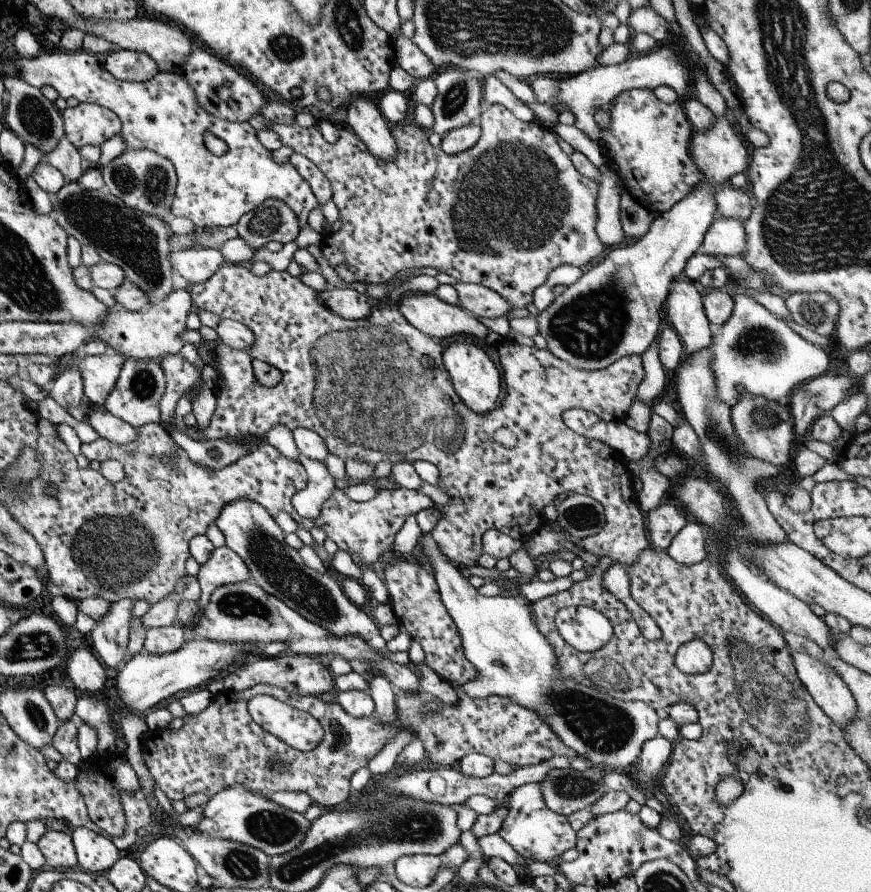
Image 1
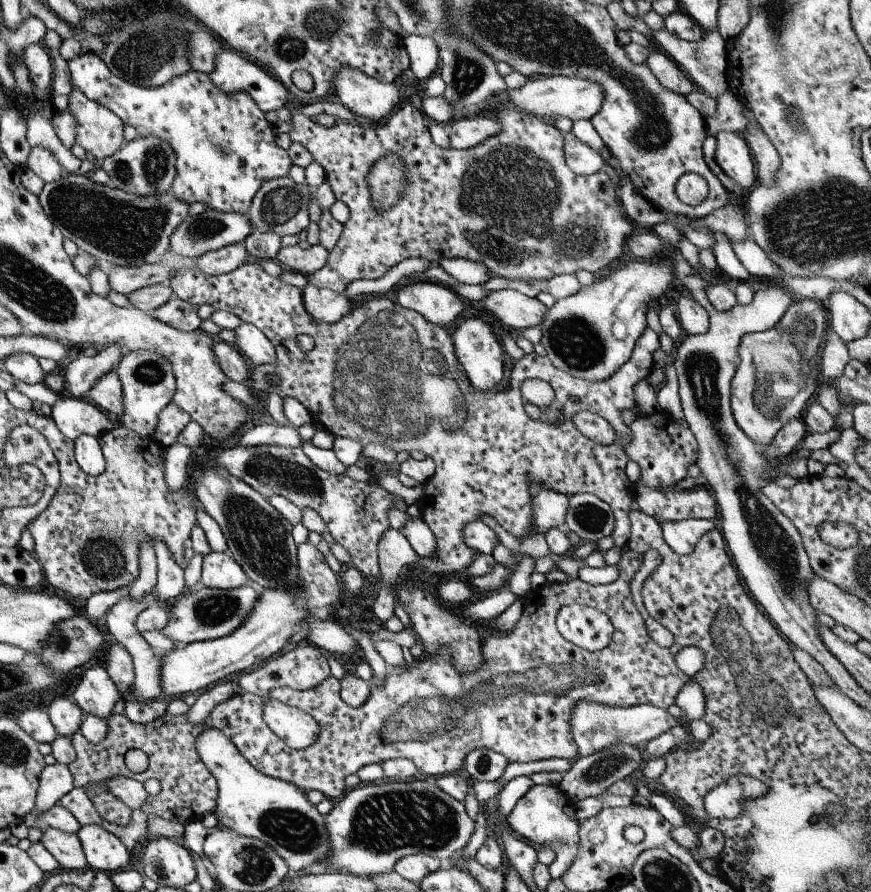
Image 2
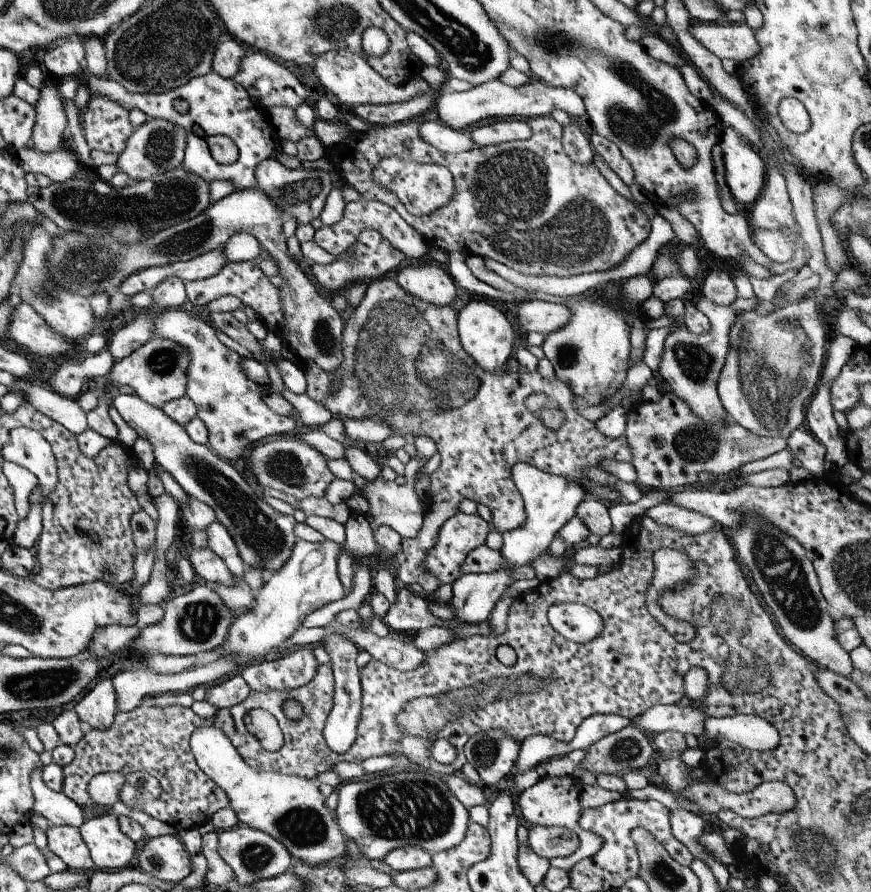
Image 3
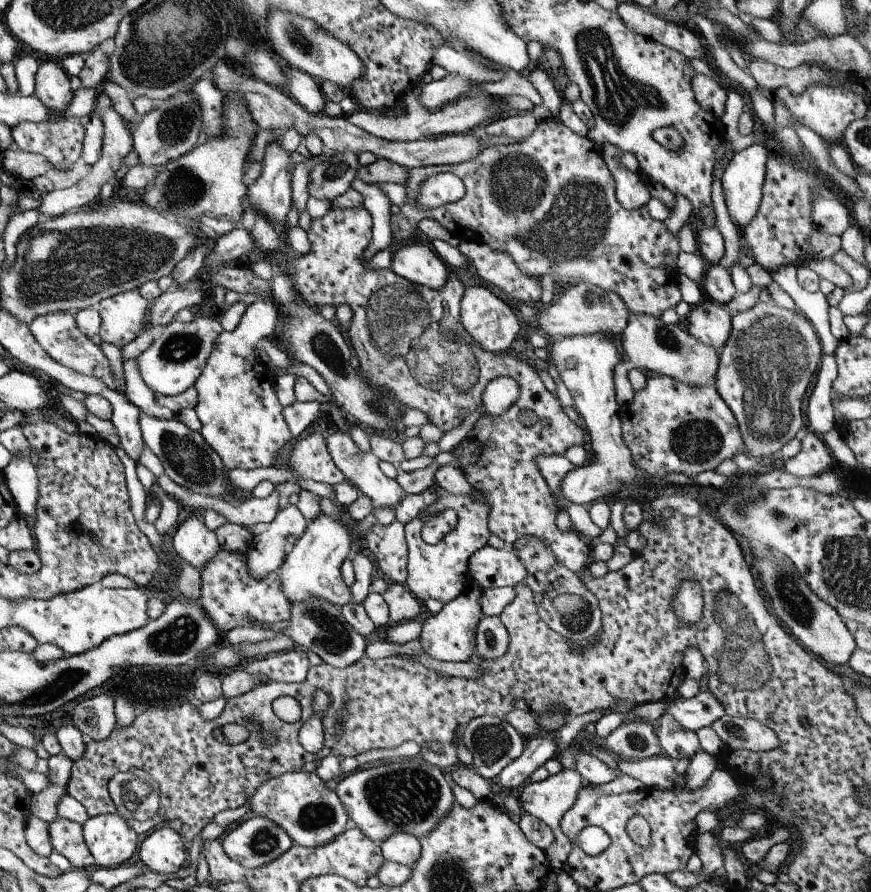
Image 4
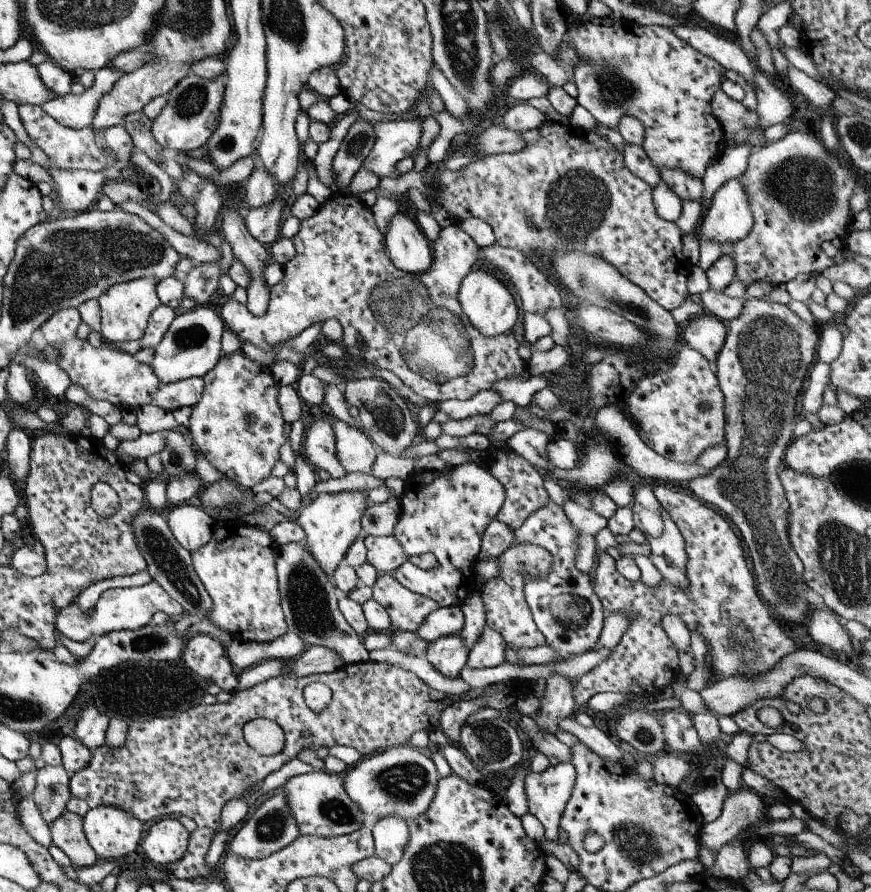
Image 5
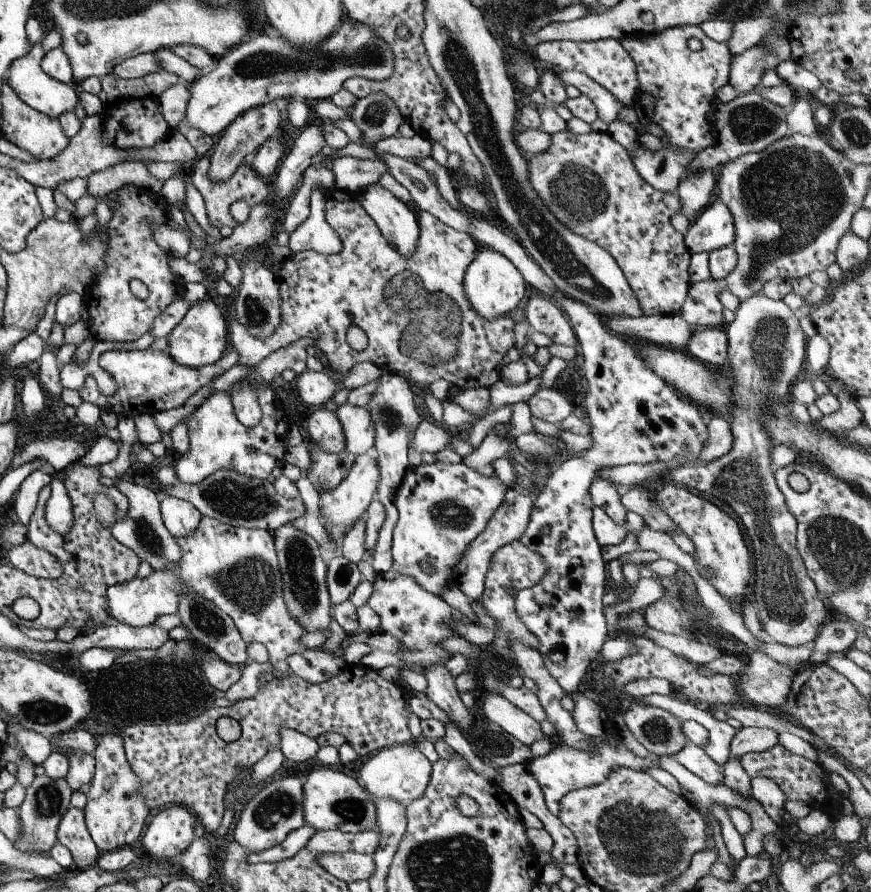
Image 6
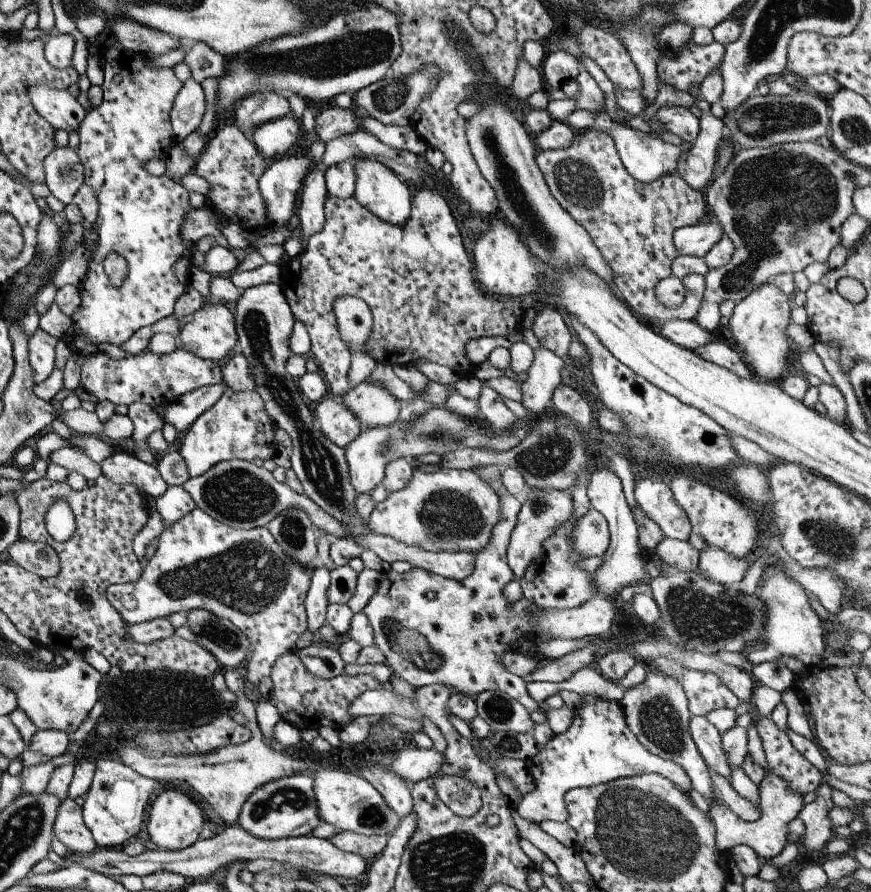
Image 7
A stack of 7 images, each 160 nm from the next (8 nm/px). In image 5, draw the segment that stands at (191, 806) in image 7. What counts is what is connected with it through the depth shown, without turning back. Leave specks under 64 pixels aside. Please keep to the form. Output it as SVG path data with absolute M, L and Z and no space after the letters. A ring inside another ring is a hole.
M163 817L155 821L140 840L147 863L165 866L177 862L185 852L189 835L176 817Z

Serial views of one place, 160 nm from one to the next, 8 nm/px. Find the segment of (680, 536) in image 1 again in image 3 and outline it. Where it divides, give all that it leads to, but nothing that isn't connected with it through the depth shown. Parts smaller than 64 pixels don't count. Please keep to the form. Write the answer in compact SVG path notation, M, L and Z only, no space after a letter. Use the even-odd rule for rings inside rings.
M657 504L645 510L644 514L651 518L655 524L689 534L689 538L699 536L715 526L711 518L697 514L697 512L691 512L691 510L685 510L685 508L679 508L679 506L673 506L673 504Z

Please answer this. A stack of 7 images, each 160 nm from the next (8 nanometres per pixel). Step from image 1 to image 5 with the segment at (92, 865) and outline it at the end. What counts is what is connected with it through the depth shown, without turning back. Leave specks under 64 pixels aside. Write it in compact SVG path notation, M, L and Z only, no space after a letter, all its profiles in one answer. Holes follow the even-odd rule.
M99 805L88 808L82 816L83 834L99 861L117 860L117 858L133 852L135 846L140 844L142 839L141 828L143 828L143 823L139 819L130 815L130 812L113 805Z

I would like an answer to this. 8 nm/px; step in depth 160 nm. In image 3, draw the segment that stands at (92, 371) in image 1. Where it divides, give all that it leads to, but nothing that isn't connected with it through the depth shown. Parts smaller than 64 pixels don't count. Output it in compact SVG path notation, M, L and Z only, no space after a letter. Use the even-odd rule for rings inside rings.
M117 394L111 398L111 406L127 426L137 433L138 438L149 443L154 462L177 482L183 492L213 510L216 522L229 532L245 569L261 568L265 582L283 568L297 542L293 533L296 524L294 517L280 514L267 506L239 476L232 462L219 458L204 446L209 439L203 422L195 417L181 428L160 408L145 404L133 394Z

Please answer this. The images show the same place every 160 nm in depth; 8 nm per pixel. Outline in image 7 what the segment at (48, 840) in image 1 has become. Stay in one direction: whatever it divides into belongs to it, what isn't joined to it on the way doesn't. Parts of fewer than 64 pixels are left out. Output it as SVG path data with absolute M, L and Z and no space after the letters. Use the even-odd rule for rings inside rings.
M65 798L58 804L52 832L72 853L85 854L96 847L91 832L82 821L81 805L74 799Z

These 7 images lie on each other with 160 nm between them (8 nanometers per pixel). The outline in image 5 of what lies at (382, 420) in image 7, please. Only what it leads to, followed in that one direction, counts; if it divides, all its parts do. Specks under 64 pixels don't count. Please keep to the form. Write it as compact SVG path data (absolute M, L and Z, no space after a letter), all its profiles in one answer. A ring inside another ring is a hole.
M333 420L334 443L337 460L345 472L361 472L369 475L369 468L374 461L377 446L359 427L342 420Z

